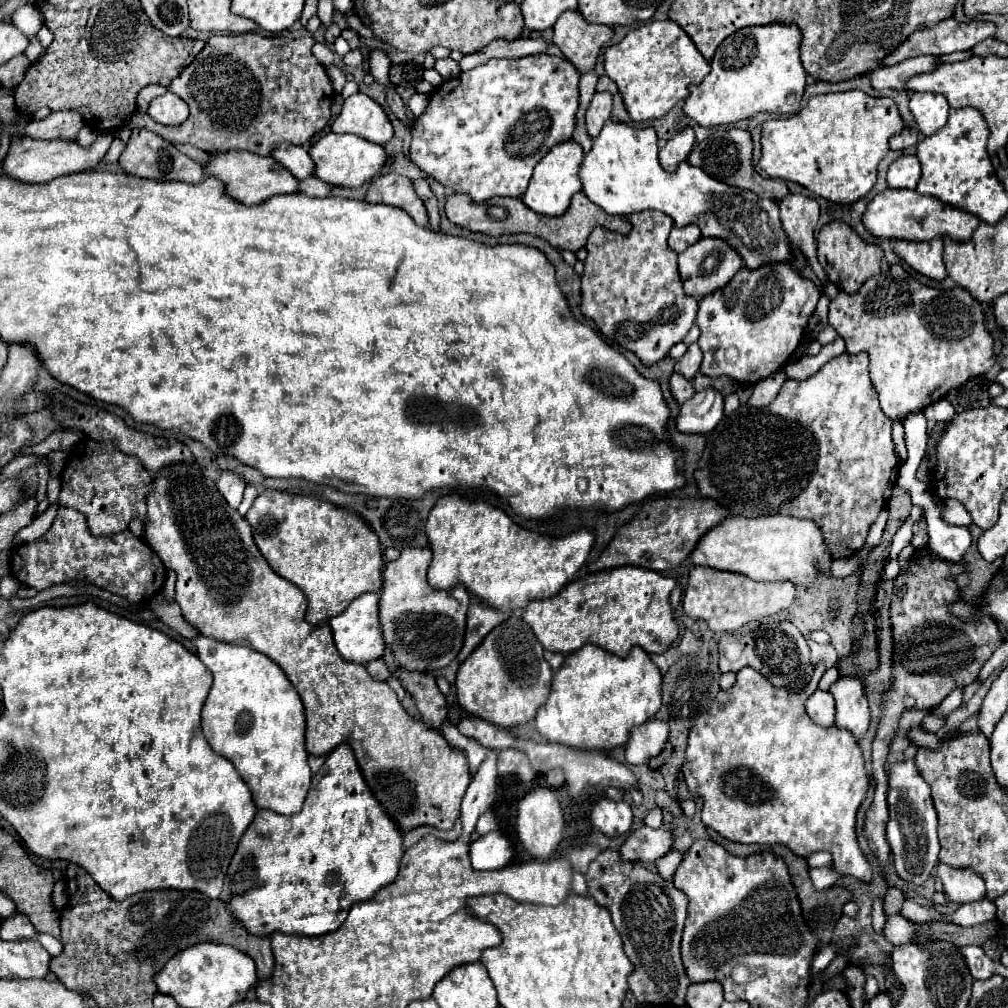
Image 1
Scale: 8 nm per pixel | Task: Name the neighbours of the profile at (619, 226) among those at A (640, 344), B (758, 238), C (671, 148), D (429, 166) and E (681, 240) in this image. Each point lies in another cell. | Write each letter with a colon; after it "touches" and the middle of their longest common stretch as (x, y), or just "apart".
A: touches (610, 230)
B: touches (600, 206)
C: apart
D: touches (485, 199)
E: apart

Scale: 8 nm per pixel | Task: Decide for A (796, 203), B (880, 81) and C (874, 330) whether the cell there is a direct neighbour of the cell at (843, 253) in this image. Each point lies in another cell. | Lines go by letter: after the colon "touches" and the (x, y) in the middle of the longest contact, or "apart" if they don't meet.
A: touches (816, 249)
B: apart
C: touches (861, 287)

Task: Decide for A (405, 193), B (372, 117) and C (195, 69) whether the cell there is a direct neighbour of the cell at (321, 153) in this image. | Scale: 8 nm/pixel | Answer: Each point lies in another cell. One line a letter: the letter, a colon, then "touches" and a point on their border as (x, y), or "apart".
A: touches (373, 177)
B: touches (356, 135)
C: touches (318, 136)

